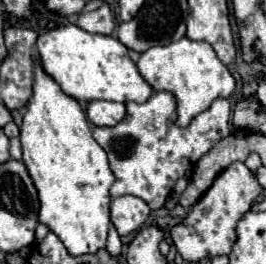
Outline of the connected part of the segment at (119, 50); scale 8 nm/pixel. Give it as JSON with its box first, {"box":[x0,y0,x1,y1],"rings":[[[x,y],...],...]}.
{"box":[37,23,153,103],"rings":[[[69,23],[41,33],[37,37],[37,51],[41,57],[43,71],[59,83],[63,93],[77,101],[105,99],[119,103],[145,103],[153,95],[153,89],[139,75],[137,65],[131,61],[127,47],[121,45],[115,37],[93,35]]]}

